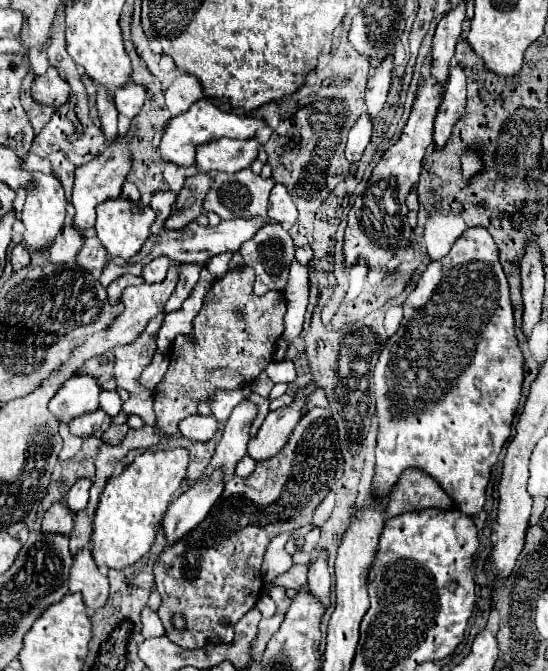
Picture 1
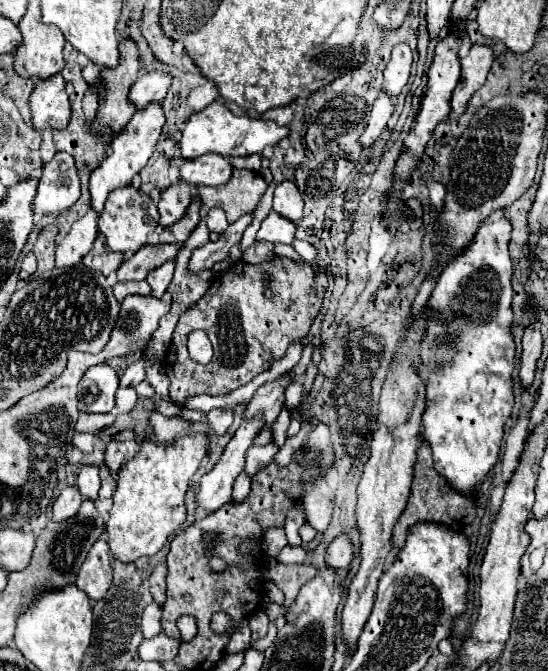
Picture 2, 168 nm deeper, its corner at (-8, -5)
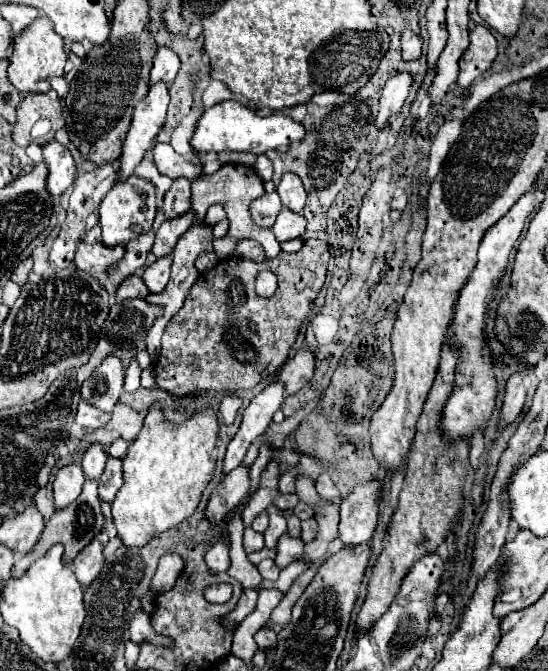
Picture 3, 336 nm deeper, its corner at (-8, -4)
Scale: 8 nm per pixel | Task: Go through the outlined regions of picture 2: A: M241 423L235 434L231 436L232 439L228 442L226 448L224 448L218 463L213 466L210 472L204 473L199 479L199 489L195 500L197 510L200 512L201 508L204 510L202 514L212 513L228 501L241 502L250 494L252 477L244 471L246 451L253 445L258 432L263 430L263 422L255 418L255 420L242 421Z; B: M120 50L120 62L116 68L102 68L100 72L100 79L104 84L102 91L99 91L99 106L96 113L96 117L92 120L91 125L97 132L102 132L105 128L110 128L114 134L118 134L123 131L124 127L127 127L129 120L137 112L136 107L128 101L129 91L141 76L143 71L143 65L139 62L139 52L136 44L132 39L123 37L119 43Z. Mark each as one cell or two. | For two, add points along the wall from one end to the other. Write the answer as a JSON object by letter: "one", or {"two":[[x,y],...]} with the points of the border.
{"A":{"two":[[243,470],[233,481],[231,500]]},"B":"one"}

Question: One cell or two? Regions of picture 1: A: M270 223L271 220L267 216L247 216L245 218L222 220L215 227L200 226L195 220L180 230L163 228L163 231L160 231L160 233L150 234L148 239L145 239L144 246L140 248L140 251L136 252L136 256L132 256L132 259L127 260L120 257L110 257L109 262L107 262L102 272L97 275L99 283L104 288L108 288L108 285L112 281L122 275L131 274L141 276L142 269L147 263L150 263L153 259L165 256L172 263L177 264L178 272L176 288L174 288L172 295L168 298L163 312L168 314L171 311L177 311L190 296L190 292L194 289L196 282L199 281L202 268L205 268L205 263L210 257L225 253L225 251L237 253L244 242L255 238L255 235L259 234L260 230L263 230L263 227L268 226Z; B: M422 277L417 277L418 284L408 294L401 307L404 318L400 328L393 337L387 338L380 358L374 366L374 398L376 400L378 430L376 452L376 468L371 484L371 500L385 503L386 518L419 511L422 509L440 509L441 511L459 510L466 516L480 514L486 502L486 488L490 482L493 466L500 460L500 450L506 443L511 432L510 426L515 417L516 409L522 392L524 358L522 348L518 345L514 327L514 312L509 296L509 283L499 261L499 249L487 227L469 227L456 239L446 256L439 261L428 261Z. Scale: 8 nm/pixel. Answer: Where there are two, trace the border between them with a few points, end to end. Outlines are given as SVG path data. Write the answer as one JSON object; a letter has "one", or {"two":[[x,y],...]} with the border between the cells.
{"A":{"two":[[177,264],[193,260],[204,264]]},"B":{"two":[[385,503],[398,476],[406,468],[415,467],[428,474],[457,509]]}}

